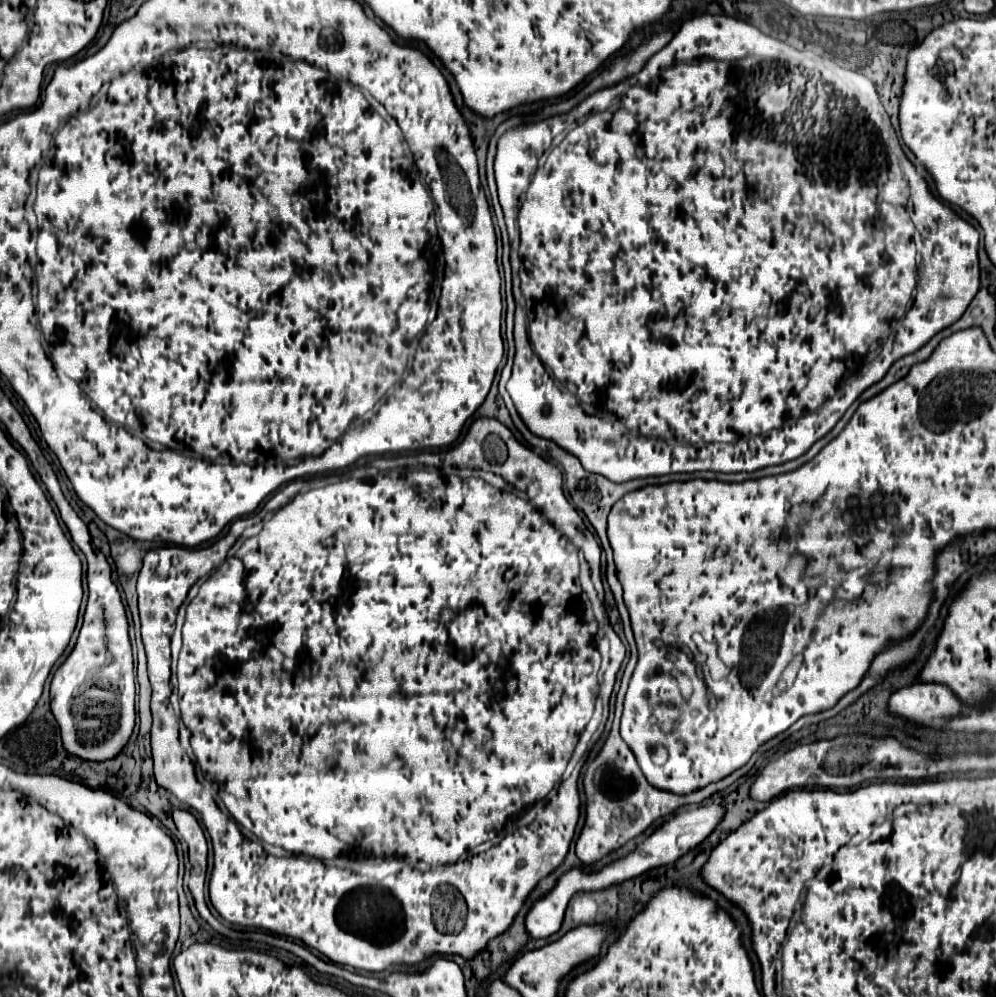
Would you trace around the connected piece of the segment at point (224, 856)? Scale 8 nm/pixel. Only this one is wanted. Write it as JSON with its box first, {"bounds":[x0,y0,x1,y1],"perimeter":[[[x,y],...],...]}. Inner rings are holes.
{"bounds":[137,417,626,972],"perimeter":[[[481,417],[481,418],[477,418],[477,420],[475,420],[475,422],[473,422],[473,424],[471,424],[471,428],[469,428],[469,432],[467,432],[467,436],[465,436],[465,438],[463,438],[463,440],[461,440],[461,442],[459,442],[459,444],[457,444],[457,446],[461,446],[461,444],[463,444],[463,446],[467,446],[467,448],[461,448],[461,450],[455,450],[455,448],[451,448],[451,450],[449,450],[449,452],[443,452],[443,458],[441,458],[441,462],[443,462],[443,464],[447,464],[447,462],[449,462],[449,465],[446,465],[446,466],[441,466],[441,464],[440,464],[440,465],[439,465],[439,466],[433,466],[433,460],[431,460],[431,458],[429,458],[429,456],[431,456],[431,454],[423,454],[423,456],[405,456],[405,458],[377,458],[377,460],[373,460],[373,462],[371,462],[371,464],[367,464],[367,465],[364,465],[364,466],[356,466],[356,467],[354,467],[354,468],[352,468],[352,470],[349,470],[349,471],[347,471],[347,472],[344,472],[344,473],[329,473],[329,474],[322,474],[322,475],[314,475],[314,476],[311,476],[311,477],[309,477],[309,478],[305,478],[305,479],[296,479],[296,480],[293,480],[293,481],[291,481],[291,482],[289,482],[289,483],[288,483],[288,484],[286,484],[286,485],[285,485],[285,486],[284,486],[284,487],[282,487],[282,488],[281,488],[281,489],[279,489],[279,490],[278,490],[278,491],[277,491],[277,492],[276,492],[276,493],[275,493],[275,494],[274,494],[274,495],[273,495],[273,496],[272,496],[272,497],[271,497],[271,498],[270,498],[270,499],[269,499],[269,500],[268,500],[268,502],[267,502],[267,504],[266,504],[266,505],[265,505],[265,507],[264,507],[264,508],[263,508],[263,509],[262,509],[262,510],[261,510],[261,511],[260,511],[260,512],[259,512],[259,513],[257,513],[257,514],[255,514],[255,516],[257,516],[257,520],[258,520],[258,521],[260,521],[260,520],[262,520],[262,519],[263,519],[263,518],[264,518],[264,516],[265,516],[265,515],[266,515],[266,514],[267,514],[267,513],[268,513],[268,512],[270,512],[270,511],[273,511],[273,518],[271,518],[271,520],[267,520],[267,522],[265,522],[265,526],[263,526],[263,523],[262,523],[262,522],[259,522],[259,523],[257,523],[257,524],[255,524],[255,525],[253,525],[253,526],[251,526],[251,527],[248,527],[248,528],[246,528],[246,529],[245,529],[245,531],[244,531],[244,532],[243,532],[243,534],[242,534],[242,536],[241,536],[241,537],[240,537],[240,538],[239,538],[239,540],[240,540],[240,539],[242,539],[242,540],[245,540],[245,542],[243,542],[243,544],[241,544],[241,548],[239,548],[239,550],[237,550],[237,552],[233,552],[233,551],[232,551],[232,550],[230,550],[230,551],[229,551],[229,548],[231,548],[231,546],[233,546],[233,544],[235,544],[235,540],[233,540],[233,530],[231,530],[231,534],[229,534],[229,536],[225,536],[225,538],[221,538],[221,540],[217,540],[217,542],[215,542],[215,544],[211,544],[211,546],[207,546],[207,548],[209,548],[209,550],[207,550],[207,548],[179,548],[179,546],[165,546],[165,548],[157,548],[157,550],[151,550],[151,552],[147,552],[147,554],[145,554],[145,560],[143,560],[143,564],[142,564],[142,568],[141,568],[141,572],[139,572],[139,580],[137,580],[137,594],[139,594],[139,616],[141,616],[141,636],[142,636],[142,641],[143,641],[143,644],[145,644],[145,652],[146,652],[146,657],[147,657],[147,668],[149,668],[149,680],[151,680],[151,688],[153,688],[153,698],[151,698],[151,712],[153,712],[153,728],[151,728],[151,748],[153,748],[153,762],[155,762],[155,780],[157,780],[157,784],[159,784],[159,786],[161,786],[161,788],[165,788],[165,790],[169,790],[169,792],[171,792],[171,794],[175,794],[175,796],[177,796],[177,798],[179,798],[179,800],[181,800],[181,802],[183,802],[183,804],[187,804],[187,806],[189,806],[189,808],[193,808],[193,810],[197,810],[197,812],[199,812],[199,816],[201,816],[201,820],[203,820],[203,824],[205,824],[205,828],[207,828],[207,832],[209,832],[209,836],[211,836],[211,842],[213,842],[213,854],[215,854],[215,864],[213,864],[213,872],[211,872],[211,880],[209,880],[209,898],[211,898],[211,904],[213,904],[213,906],[215,906],[215,910],[217,910],[217,912],[219,912],[219,914],[221,914],[221,916],[223,916],[223,918],[225,918],[225,920],[227,920],[227,922],[231,922],[231,924],[235,924],[235,926],[245,926],[245,928],[261,928],[261,930],[269,930],[269,932],[273,932],[273,934],[281,934],[281,936],[287,936],[287,938],[293,938],[293,940],[301,940],[301,942],[303,942],[303,944],[305,944],[305,946],[309,946],[309,948],[313,948],[313,950],[317,950],[317,952],[319,952],[319,954],[323,954],[323,956],[325,956],[325,958],[329,958],[329,960],[331,960],[331,962],[335,962],[335,964],[341,964],[341,966],[351,966],[351,968],[355,968],[355,970],[365,970],[365,972],[385,972],[385,970],[391,970],[391,968],[393,968],[393,966],[401,966],[401,964],[405,964],[405,966],[411,966],[411,964],[419,964],[419,962],[423,962],[423,960],[425,960],[425,958],[431,958],[431,956],[453,956],[453,954],[457,954],[457,956],[461,956],[461,958],[463,958],[463,960],[473,960],[473,958],[475,958],[475,956],[477,956],[477,954],[481,954],[481,952],[483,952],[483,950],[485,950],[485,948],[487,948],[487,944],[489,944],[489,942],[491,942],[491,940],[493,940],[493,938],[497,938],[497,936],[499,936],[499,934],[503,934],[503,932],[507,932],[507,930],[509,930],[509,928],[511,928],[511,924],[513,924],[513,920],[515,920],[515,916],[517,916],[517,914],[519,914],[519,910],[521,910],[521,906],[523,906],[523,904],[525,904],[525,900],[527,900],[527,896],[529,896],[529,894],[531,894],[531,890],[533,890],[533,888],[535,888],[535,886],[537,886],[537,884],[539,884],[539,880],[543,880],[543,878],[547,878],[547,876],[549,876],[549,874],[551,874],[551,872],[553,872],[553,870],[555,870],[555,868],[557,868],[557,866],[561,866],[561,864],[563,864],[563,860],[565,860],[565,856],[567,856],[567,850],[569,850],[569,844],[571,844],[571,840],[573,840],[573,836],[575,836],[575,828],[577,828],[577,822],[579,822],[579,814],[581,814],[581,800],[579,800],[579,790],[577,790],[577,782],[579,782],[579,778],[580,778],[580,776],[581,776],[581,773],[582,773],[582,770],[581,770],[581,769],[582,769],[582,768],[583,768],[583,766],[584,766],[584,764],[585,764],[585,760],[586,760],[586,759],[583,759],[583,758],[584,758],[584,756],[586,756],[586,754],[587,754],[587,752],[588,752],[588,750],[590,750],[590,749],[591,749],[591,748],[592,748],[592,746],[593,746],[593,745],[594,745],[594,744],[595,744],[595,742],[596,742],[596,741],[597,741],[597,740],[598,740],[598,739],[599,739],[599,738],[600,738],[600,736],[601,736],[601,734],[602,734],[602,732],[603,732],[603,730],[604,730],[604,726],[605,726],[605,723],[606,723],[606,720],[607,720],[607,718],[608,718],[608,714],[609,714],[609,696],[611,696],[611,694],[612,694],[612,691],[613,691],[613,688],[614,688],[614,685],[615,685],[615,682],[616,682],[616,675],[617,675],[617,673],[618,673],[618,671],[619,671],[619,669],[620,669],[620,667],[621,667],[621,664],[622,664],[622,662],[623,662],[623,660],[624,660],[624,658],[625,658],[625,656],[626,656],[626,647],[625,647],[625,646],[624,646],[624,645],[623,645],[623,643],[622,643],[622,641],[621,641],[621,639],[620,639],[620,638],[619,638],[619,636],[618,636],[618,635],[617,635],[617,634],[616,634],[616,632],[615,632],[615,631],[614,631],[614,630],[613,630],[613,628],[612,628],[612,626],[611,626],[611,625],[607,625],[607,626],[606,626],[606,627],[605,627],[605,631],[606,631],[606,637],[608,637],[608,639],[609,639],[609,642],[610,642],[610,662],[609,662],[609,667],[608,667],[608,670],[607,670],[607,672],[605,672],[605,674],[604,674],[604,678],[603,678],[603,682],[602,682],[602,683],[601,683],[601,684],[600,684],[600,688],[599,688],[599,682],[597,682],[597,672],[599,672],[599,666],[601,666],[601,654],[599,654],[599,650],[597,650],[597,644],[595,644],[595,634],[597,634],[597,630],[599,630],[599,626],[597,626],[597,620],[591,620],[591,622],[589,622],[589,620],[585,620],[585,610],[583,610],[583,604],[581,604],[581,595],[582,595],[582,593],[583,593],[583,592],[584,592],[584,593],[588,593],[588,592],[590,592],[590,591],[591,591],[591,590],[592,590],[592,585],[595,585],[595,586],[597,586],[597,592],[601,592],[601,593],[602,593],[602,595],[601,595],[601,594],[600,594],[600,593],[599,593],[599,596],[601,596],[601,597],[602,597],[602,596],[603,596],[603,595],[604,595],[604,589],[603,589],[603,583],[602,583],[602,577],[601,577],[601,553],[602,553],[602,548],[601,548],[601,547],[600,547],[600,545],[599,545],[599,543],[598,543],[598,541],[597,541],[597,540],[596,540],[596,538],[595,538],[595,536],[593,536],[593,534],[591,534],[591,532],[589,532],[589,530],[587,530],[587,526],[585,526],[585,524],[583,524],[583,518],[581,518],[581,516],[579,516],[579,512],[577,512],[577,508],[573,508],[573,506],[571,506],[571,504],[569,504],[569,500],[567,500],[567,498],[565,498],[565,494],[563,494],[563,476],[561,476],[561,472],[559,472],[559,468],[557,468],[557,466],[553,466],[553,464],[551,464],[551,462],[547,462],[547,460],[543,460],[543,458],[541,458],[541,456],[537,456],[537,454],[535,454],[535,452],[533,452],[533,450],[531,450],[531,448],[527,448],[527,446],[523,446],[523,444],[519,444],[519,442],[517,442],[517,438],[515,438],[515,436],[513,436],[513,434],[511,434],[511,430],[509,430],[509,428],[507,428],[507,426],[505,426],[505,424],[501,424],[501,422],[499,422],[499,420],[495,420],[495,418],[487,418],[487,417]],[[452,466],[457,466],[457,468],[470,468],[470,469],[474,469],[474,470],[481,470],[481,471],[482,471],[482,472],[483,472],[483,476],[482,476],[482,475],[481,475],[481,476],[469,476],[469,478],[459,478],[459,476],[457,476],[457,475],[455,475],[455,474],[442,474],[442,470],[443,470],[443,469],[444,469],[444,468],[445,468],[445,467],[449,467],[449,468],[450,468],[450,467],[452,467]],[[205,574],[207,574],[207,578],[205,578],[205,582],[203,582],[203,584],[201,584],[201,586],[199,586],[199,592],[197,592],[197,596],[193,596],[193,587],[192,587],[192,588],[191,588],[191,586],[193,586],[193,584],[195,584],[195,582],[197,582],[197,580],[199,580],[199,578],[201,578],[201,576],[205,576]],[[277,728],[293,728],[293,730],[295,730],[295,734],[297,734],[297,736],[299,736],[299,740],[291,740],[291,738],[289,738],[289,740],[283,740],[283,736],[279,736],[279,732],[277,732]],[[195,758],[197,758],[197,764],[198,764],[198,766],[197,766],[197,768],[198,768],[198,769],[197,769],[197,774],[195,774],[195,764],[193,764],[193,762],[191,762],[191,759],[192,759],[192,760],[194,760],[194,759],[195,759]],[[197,776],[198,776],[198,777],[199,777],[199,778],[202,778],[202,776],[205,776],[205,781],[204,781],[204,782],[200,782],[200,781],[199,781],[199,780],[197,780]],[[549,792],[551,792],[551,797],[552,797],[552,796],[553,796],[553,795],[555,795],[555,796],[553,796],[553,798],[551,798],[551,800],[549,800],[549,802],[547,802],[547,804],[545,804],[545,803],[544,803],[544,801],[540,801],[540,802],[539,802],[539,800],[543,800],[543,798],[545,798],[545,796],[547,796],[547,794],[549,794]],[[216,793],[217,793],[217,794],[219,794],[219,798],[221,798],[221,802],[223,802],[223,804],[225,804],[225,810],[227,810],[227,812],[223,812],[223,810],[221,810],[221,808],[219,808],[219,806],[217,806],[217,802],[215,802],[215,798],[214,798],[214,797],[215,797],[215,796],[216,796]],[[515,820],[516,820],[516,823],[514,823],[514,825],[515,825],[515,824],[516,824],[516,827],[515,827],[515,829],[514,829],[514,831],[513,831],[513,832],[510,832],[510,833],[509,833],[509,832],[508,832],[508,831],[507,831],[507,825],[508,825],[508,824],[509,824],[509,823],[510,823],[510,822],[515,822]],[[241,828],[245,828],[245,830],[249,830],[249,832],[251,832],[251,834],[255,834],[255,836],[257,836],[257,840],[253,840],[253,838],[249,838],[249,836],[245,836],[245,834],[243,834],[243,830],[241,830]],[[413,860],[417,860],[417,862],[425,862],[425,864],[429,864],[429,870],[417,870],[417,868],[415,868],[415,866],[413,866]],[[441,884],[451,884],[451,886],[455,886],[455,888],[457,888],[457,890],[459,890],[459,888],[465,888],[465,896],[463,896],[463,898],[465,898],[465,900],[467,900],[467,908],[469,908],[469,914],[467,914],[467,920],[465,920],[465,926],[463,926],[463,930],[461,930],[461,932],[457,932],[457,934],[441,934],[441,932],[437,932],[437,928],[435,928],[435,924],[433,924],[433,920],[431,920],[431,896],[433,896],[433,890],[435,890],[435,888],[439,888],[439,886],[441,886]]]}

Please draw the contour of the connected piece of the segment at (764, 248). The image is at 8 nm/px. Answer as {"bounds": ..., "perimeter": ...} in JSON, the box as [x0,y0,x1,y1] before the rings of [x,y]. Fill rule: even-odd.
{"bounds":[495,14,979,482],"perimeter":[[[701,14],[701,16],[693,16],[693,18],[685,20],[681,24],[679,32],[675,34],[675,38],[663,50],[653,54],[645,62],[641,72],[621,80],[615,86],[603,88],[597,94],[587,96],[579,106],[575,106],[567,114],[557,114],[557,116],[551,116],[551,118],[541,120],[541,122],[519,124],[519,126],[507,130],[497,142],[495,180],[497,180],[499,204],[503,208],[505,224],[509,230],[509,240],[513,240],[513,208],[519,208],[517,200],[519,200],[521,192],[525,192],[525,188],[529,186],[527,194],[525,194],[525,202],[521,204],[519,218],[517,218],[519,236],[521,236],[519,256],[523,260],[521,290],[519,290],[519,276],[517,276],[519,260],[511,258],[511,264],[513,264],[513,296],[515,296],[515,304],[517,304],[517,310],[515,310],[515,348],[517,348],[517,352],[515,352],[515,362],[513,362],[513,374],[511,374],[511,380],[507,382],[507,392],[513,398],[519,416],[523,418],[523,422],[527,424],[527,428],[533,434],[547,438],[547,440],[553,440],[557,446],[561,446],[561,448],[569,450],[573,456],[577,456],[585,470],[589,470],[593,474],[601,474],[613,482],[627,482],[627,480],[635,480],[635,478],[663,476],[663,474],[694,473],[699,472],[699,470],[722,473],[755,472],[755,470],[765,468],[765,466],[783,464],[783,462],[789,462],[793,458],[799,458],[837,424],[837,420],[859,398],[861,392],[865,392],[869,386],[873,386],[875,382],[879,382],[887,374],[887,370],[891,368],[891,364],[895,360],[899,360],[907,354],[913,354],[915,350],[925,346],[931,340],[931,336],[935,336],[939,330],[957,322],[959,316],[967,310],[969,302],[975,298],[975,294],[979,290],[979,256],[977,256],[979,232],[969,222],[959,218],[949,206],[941,206],[941,202],[929,192],[925,178],[919,174],[915,166],[905,156],[902,146],[897,140],[897,134],[891,126],[889,114],[885,112],[883,104],[879,102],[879,96],[877,96],[873,82],[855,70],[841,68],[833,58],[825,58],[825,56],[819,56],[819,54],[809,52],[809,50],[795,50],[793,46],[789,46],[781,40],[775,40],[775,38],[763,34],[759,28],[755,28],[743,20],[735,20],[731,16]],[[567,126],[573,126],[573,128],[567,132],[563,142],[557,144],[549,152],[545,164],[537,168],[539,156],[551,146],[553,138],[557,134],[561,134]]]}

